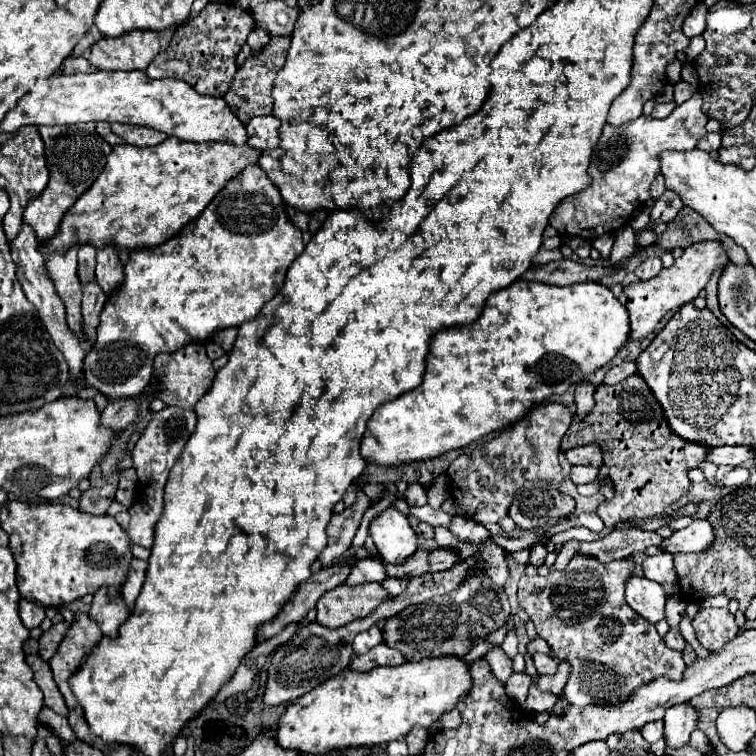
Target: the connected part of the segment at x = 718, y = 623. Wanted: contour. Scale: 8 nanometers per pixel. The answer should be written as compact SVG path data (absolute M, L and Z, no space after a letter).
M701 608L693 618L695 636L703 648L721 648L727 640L733 640L739 632L729 608Z

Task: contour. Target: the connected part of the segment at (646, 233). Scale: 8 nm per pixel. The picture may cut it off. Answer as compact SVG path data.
M639 230L639 232L637 232L637 244L643 246L643 248L653 246L653 244L657 242L657 238L659 238L659 236L657 236L653 230Z

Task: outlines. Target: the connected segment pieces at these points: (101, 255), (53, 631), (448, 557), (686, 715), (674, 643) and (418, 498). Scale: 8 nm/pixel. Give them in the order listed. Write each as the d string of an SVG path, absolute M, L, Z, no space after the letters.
M107 246L97 252L97 272L95 272L97 284L103 288L107 296L115 294L117 288L123 284L123 264L117 256L117 250Z
M59 622L59 624L53 624L47 632L41 634L41 638L39 638L39 656L43 660L51 660L51 656L57 650L57 646L61 644L67 628L69 628L67 622Z
M437 548L437 550L431 552L431 572L447 570L457 560L459 560L459 556L455 554L455 550L451 550L451 548Z
M683 702L677 706L671 706L665 712L665 742L673 748L681 748L689 742L689 734L697 728L699 712L693 704Z
M669 628L669 632L665 634L663 642L665 642L669 648L673 648L673 650L679 650L679 652L685 648L685 640L683 640L683 636L681 636L679 628Z
M409 484L409 488L403 492L409 506L423 506L427 504L427 494L421 484Z

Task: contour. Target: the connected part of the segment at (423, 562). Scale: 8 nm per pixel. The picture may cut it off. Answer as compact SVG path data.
M419 548L415 552L415 556L411 556L411 560L407 560L407 564L387 564L387 576L423 576L429 572L429 548Z

